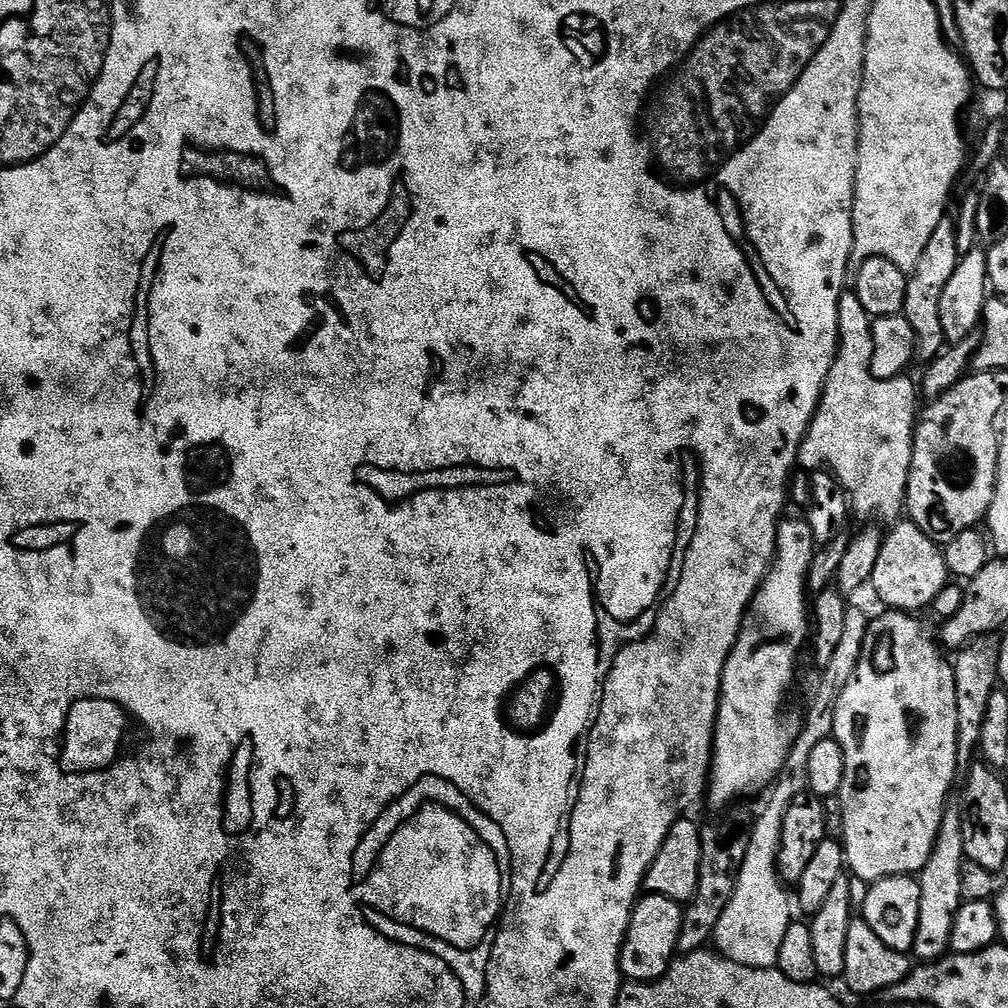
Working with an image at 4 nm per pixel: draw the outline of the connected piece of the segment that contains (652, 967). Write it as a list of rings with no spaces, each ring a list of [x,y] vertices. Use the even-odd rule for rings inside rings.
[[[651,894],[641,895],[636,901],[636,907],[632,909],[630,926],[624,939],[624,949],[620,951],[620,970],[623,979],[637,984],[651,984],[653,980],[661,980],[671,966],[678,952],[680,931],[684,925],[684,908],[675,904],[670,898],[662,898]]]

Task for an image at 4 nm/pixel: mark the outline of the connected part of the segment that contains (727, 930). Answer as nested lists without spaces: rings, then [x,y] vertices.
[[[850,606],[846,610],[846,626],[840,643],[834,650],[834,655],[830,657],[830,662],[826,662],[826,666],[819,673],[820,685],[812,696],[812,705],[804,716],[804,725],[799,725],[796,741],[792,743],[784,769],[771,785],[772,797],[765,802],[764,809],[761,810],[760,816],[758,812],[752,825],[750,846],[746,846],[746,862],[742,862],[742,870],[736,877],[734,898],[730,898],[730,906],[726,906],[726,914],[722,914],[714,937],[715,947],[720,955],[742,966],[776,967],[778,950],[782,950],[782,938],[786,938],[786,930],[789,924],[793,923],[790,892],[780,879],[780,869],[776,866],[782,842],[782,824],[786,818],[786,810],[790,810],[790,802],[794,802],[798,794],[808,791],[810,754],[817,748],[818,742],[833,739],[834,712],[838,706],[838,698],[842,690],[846,690],[846,682],[850,682],[850,678],[856,674],[862,642],[866,638],[869,623],[870,616],[862,609]]]

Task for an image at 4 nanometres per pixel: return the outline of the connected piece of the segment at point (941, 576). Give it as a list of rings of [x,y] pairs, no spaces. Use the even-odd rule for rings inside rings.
[[[907,518],[893,523],[889,528],[881,542],[881,553],[878,554],[878,563],[874,565],[870,588],[876,591],[885,609],[916,614],[919,608],[927,609],[932,605],[934,598],[938,598],[940,591],[950,583],[944,553],[937,541],[931,540]]]

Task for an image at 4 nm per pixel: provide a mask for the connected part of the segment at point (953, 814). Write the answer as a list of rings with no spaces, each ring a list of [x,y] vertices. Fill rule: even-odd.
[[[959,807],[944,809],[942,826],[934,842],[934,850],[926,866],[918,873],[920,882],[920,909],[918,910],[918,930],[914,934],[912,952],[920,962],[931,962],[949,955],[952,946],[954,918],[964,900],[962,894],[962,866],[966,857],[962,842],[962,818]]]

